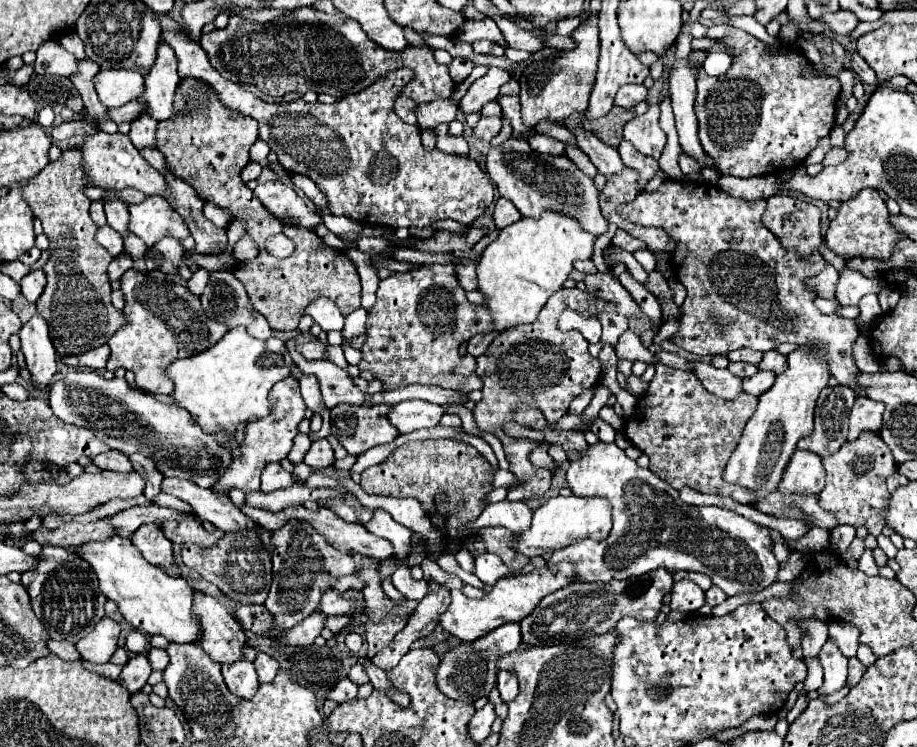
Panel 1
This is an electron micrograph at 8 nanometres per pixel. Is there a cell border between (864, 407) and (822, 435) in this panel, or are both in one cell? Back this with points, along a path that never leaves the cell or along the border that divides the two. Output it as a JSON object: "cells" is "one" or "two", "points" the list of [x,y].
{"cells":"two","points":[[846,442],[849,428],[849,415],[851,409],[853,408],[855,399],[858,396]]}

